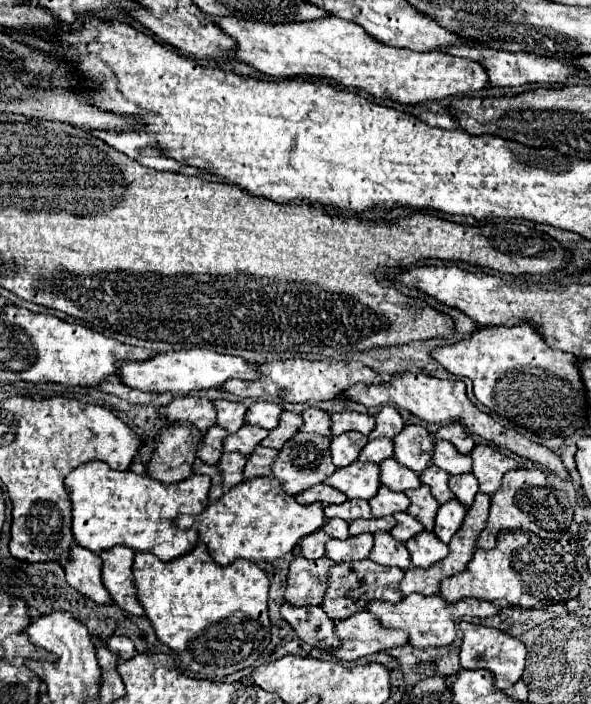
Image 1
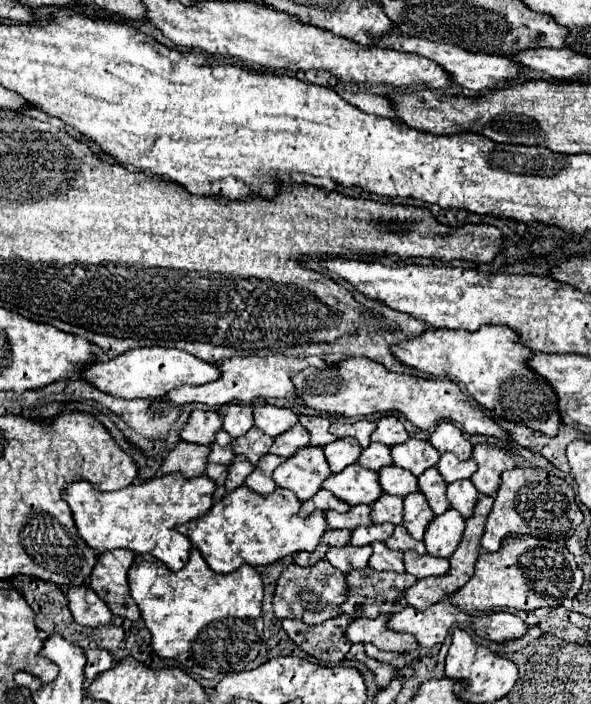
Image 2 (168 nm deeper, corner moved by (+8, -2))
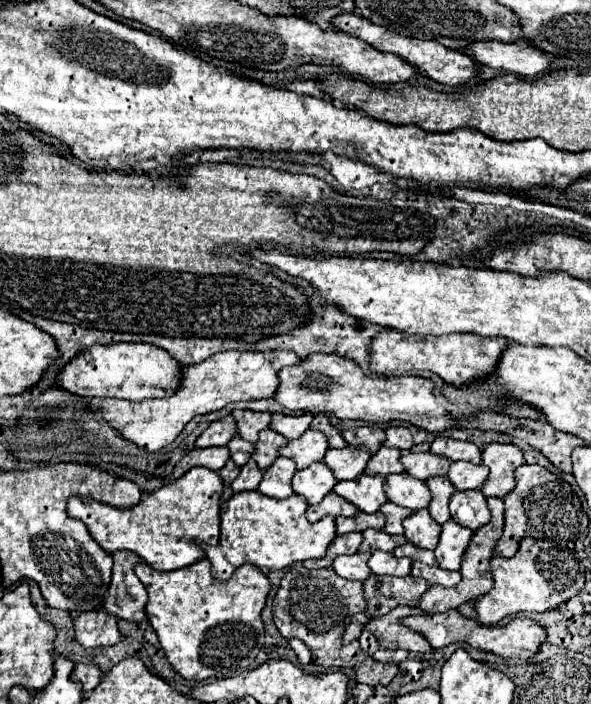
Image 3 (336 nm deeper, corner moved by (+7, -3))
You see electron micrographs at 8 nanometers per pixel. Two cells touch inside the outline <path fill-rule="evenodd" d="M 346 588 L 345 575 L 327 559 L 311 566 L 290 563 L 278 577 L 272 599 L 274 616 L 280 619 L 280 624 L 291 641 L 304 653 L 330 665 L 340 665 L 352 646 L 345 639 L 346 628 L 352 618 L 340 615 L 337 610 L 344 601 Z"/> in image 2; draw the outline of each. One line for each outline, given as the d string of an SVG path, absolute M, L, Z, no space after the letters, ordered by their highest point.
M327 559L320 560L311 566L290 563L277 579L272 599L274 616L277 619L292 618L302 620L305 624L319 625L323 621L340 615L337 609L344 601L346 588L345 575L335 569Z
M338 615L319 625L305 624L292 618L280 619L280 624L301 651L326 664L340 665L352 646L345 639L351 621L347 615Z

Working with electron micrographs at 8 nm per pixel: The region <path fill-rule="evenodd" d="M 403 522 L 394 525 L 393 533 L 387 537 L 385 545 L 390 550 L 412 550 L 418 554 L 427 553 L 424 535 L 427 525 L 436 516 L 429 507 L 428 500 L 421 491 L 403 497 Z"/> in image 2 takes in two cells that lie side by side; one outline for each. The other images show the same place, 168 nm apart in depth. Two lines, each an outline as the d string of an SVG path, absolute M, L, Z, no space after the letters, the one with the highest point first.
M421 491L403 497L404 516L402 526L413 538L424 540L427 525L436 516L429 507L428 500Z
M402 524L394 525L393 533L387 537L385 545L390 550L401 551L401 553L405 553L406 550L412 550L418 554L427 553L425 541L413 538Z

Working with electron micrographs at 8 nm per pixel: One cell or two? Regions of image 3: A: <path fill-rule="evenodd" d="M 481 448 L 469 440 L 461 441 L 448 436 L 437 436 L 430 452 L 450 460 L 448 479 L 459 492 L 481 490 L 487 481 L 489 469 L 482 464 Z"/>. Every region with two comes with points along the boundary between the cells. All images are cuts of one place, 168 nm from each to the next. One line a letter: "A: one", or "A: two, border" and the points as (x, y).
A: two, border (451, 462), (454, 460), (467, 460), (474, 464), (481, 464)

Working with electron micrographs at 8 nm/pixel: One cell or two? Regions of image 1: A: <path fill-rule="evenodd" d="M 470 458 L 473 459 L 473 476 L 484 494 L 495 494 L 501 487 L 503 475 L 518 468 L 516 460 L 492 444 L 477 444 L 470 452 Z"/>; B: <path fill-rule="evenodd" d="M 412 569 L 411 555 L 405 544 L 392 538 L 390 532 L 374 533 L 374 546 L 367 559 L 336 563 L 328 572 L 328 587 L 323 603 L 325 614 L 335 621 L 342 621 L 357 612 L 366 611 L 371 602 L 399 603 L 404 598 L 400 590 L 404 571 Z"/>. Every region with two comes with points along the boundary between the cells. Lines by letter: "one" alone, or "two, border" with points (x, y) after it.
A: one
B: two, border (368, 558), (380, 565), (399, 567), (403, 571)

